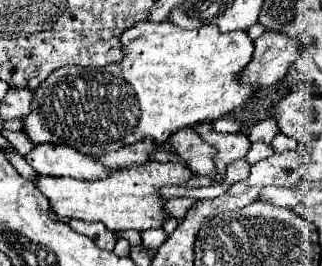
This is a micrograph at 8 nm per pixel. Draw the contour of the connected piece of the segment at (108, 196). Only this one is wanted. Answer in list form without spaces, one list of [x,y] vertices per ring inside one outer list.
[[[142,163],[132,167],[120,167],[114,169],[104,179],[94,181],[82,181],[74,177],[44,177],[38,175],[34,179],[34,185],[48,197],[50,211],[58,217],[68,219],[82,219],[82,221],[100,221],[108,229],[152,229],[164,223],[164,199],[158,195],[160,187],[166,185],[180,185],[188,181],[194,173],[186,169],[182,163]]]

